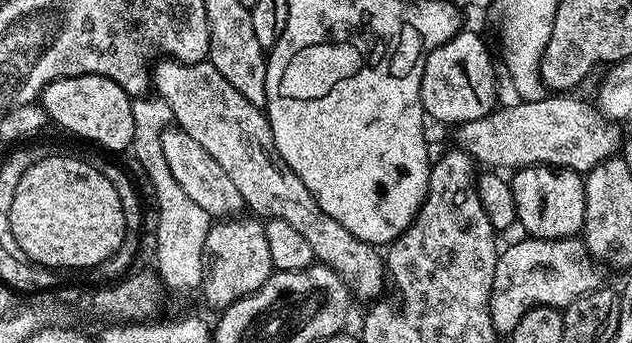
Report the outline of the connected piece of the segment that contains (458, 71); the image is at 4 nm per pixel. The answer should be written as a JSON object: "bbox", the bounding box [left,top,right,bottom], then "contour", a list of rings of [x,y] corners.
{"bbox":[422,28,498,122],"contour":[[[469,28],[459,30],[452,40],[440,44],[424,64],[422,77],[422,108],[431,119],[438,122],[478,120],[495,109],[498,98],[498,80],[494,76],[494,62],[486,42]]]}

